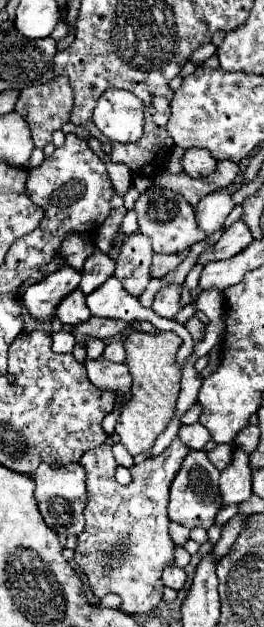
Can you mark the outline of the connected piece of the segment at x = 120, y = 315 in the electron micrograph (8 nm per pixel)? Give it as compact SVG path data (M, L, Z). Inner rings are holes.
M110 277L106 283L102 283L102 287L98 287L98 291L92 291L86 297L88 309L94 317L106 317L106 319L122 319L126 323L130 321L150 321L156 329L160 331L174 331L182 337L184 345L178 351L178 365L184 367L186 359L192 353L194 341L190 339L190 333L186 331L184 325L172 321L172 319L162 319L158 317L150 307L142 307L138 299L134 299L124 287L122 283L118 283L118 279Z

